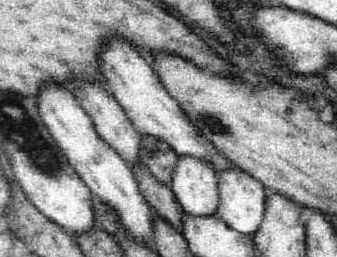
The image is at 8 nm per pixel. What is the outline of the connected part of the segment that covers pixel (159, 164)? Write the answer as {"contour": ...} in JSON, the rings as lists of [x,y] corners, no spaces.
{"contour":[[[141,135],[139,157],[161,183],[171,183],[178,153],[166,141],[154,135]]]}

